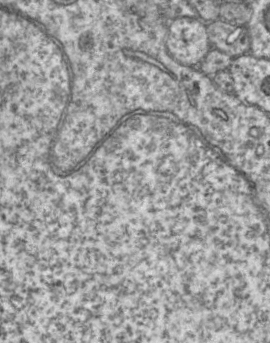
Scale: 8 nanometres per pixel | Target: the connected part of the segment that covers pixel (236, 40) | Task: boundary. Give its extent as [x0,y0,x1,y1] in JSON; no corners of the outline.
[206,19,250,58]

